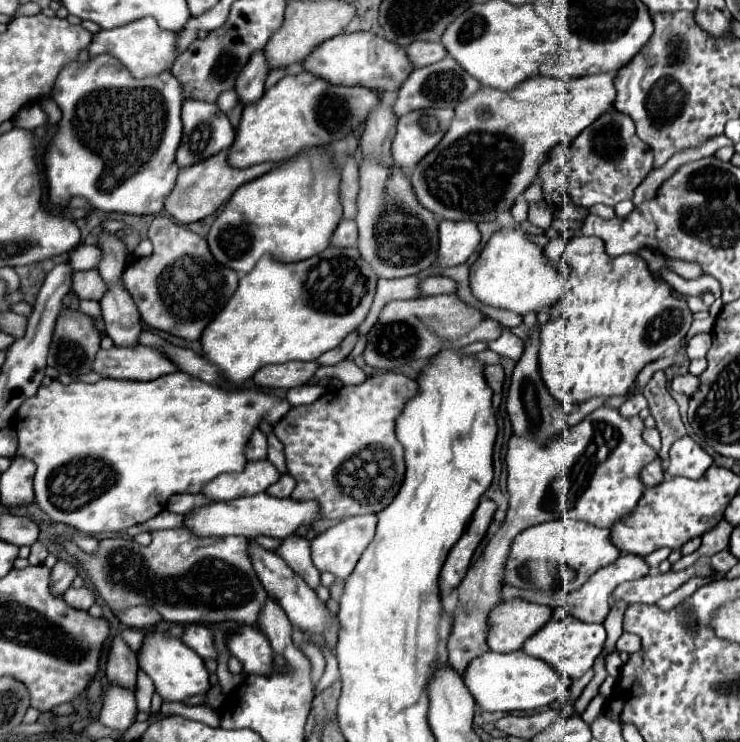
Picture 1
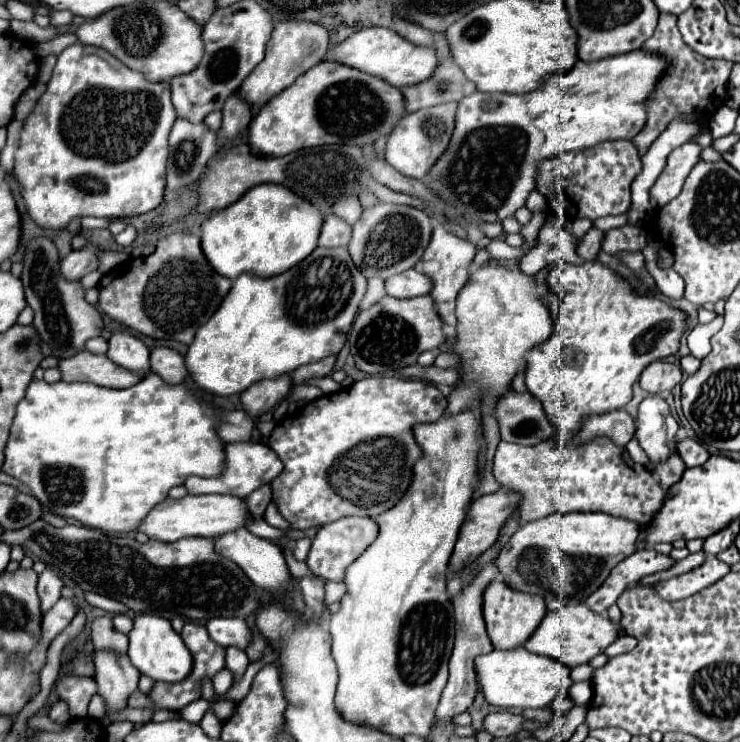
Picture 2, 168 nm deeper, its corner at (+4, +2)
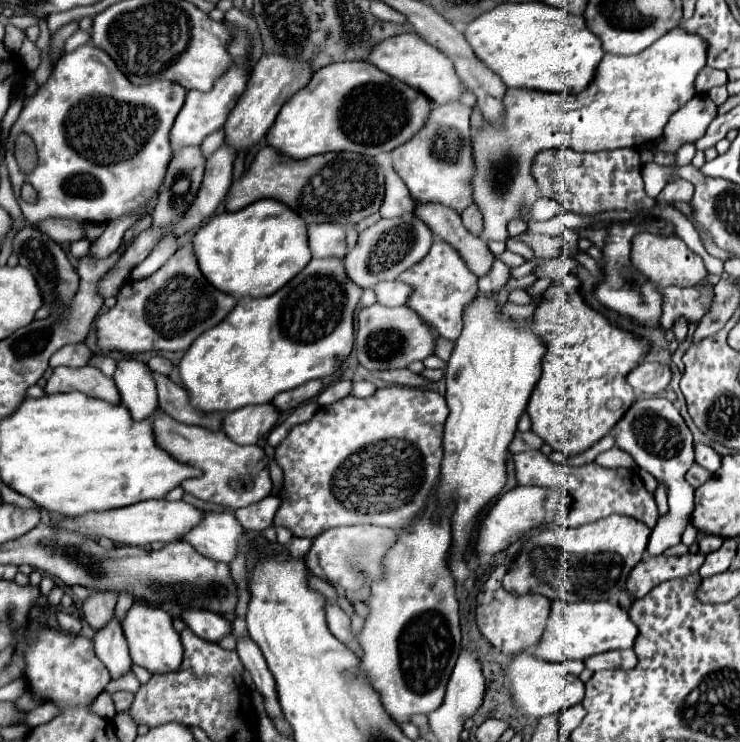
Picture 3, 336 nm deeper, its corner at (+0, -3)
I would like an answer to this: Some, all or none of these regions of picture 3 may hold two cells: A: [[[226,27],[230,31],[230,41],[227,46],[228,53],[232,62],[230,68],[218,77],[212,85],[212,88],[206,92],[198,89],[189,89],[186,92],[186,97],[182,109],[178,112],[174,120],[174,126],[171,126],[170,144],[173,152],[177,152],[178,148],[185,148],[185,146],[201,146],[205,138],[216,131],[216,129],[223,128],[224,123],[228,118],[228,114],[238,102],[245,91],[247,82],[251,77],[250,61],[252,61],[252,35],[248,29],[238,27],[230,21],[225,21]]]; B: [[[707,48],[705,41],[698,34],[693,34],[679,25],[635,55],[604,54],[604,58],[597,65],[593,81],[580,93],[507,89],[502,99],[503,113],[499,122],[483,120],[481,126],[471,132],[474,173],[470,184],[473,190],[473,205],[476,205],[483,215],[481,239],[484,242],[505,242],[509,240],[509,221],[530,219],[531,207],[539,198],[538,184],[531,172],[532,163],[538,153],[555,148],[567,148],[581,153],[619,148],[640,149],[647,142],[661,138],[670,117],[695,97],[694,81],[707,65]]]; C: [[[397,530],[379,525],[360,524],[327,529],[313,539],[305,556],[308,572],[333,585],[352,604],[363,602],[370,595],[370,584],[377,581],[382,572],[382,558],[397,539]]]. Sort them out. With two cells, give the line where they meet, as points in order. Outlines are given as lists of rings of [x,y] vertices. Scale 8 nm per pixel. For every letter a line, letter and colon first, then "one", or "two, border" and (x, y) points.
A: one
B: one
C: one

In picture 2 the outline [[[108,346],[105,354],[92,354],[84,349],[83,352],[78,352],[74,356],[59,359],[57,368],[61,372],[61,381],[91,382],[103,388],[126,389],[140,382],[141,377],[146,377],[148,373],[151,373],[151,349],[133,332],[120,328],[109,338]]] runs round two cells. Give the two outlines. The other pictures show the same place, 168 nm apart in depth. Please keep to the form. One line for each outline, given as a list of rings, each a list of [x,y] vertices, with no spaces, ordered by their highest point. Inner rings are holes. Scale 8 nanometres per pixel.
[[[120,328],[109,338],[108,346],[105,356],[108,356],[117,366],[141,377],[151,373],[151,349],[133,332]]]
[[[85,350],[66,359],[59,359],[57,367],[63,382],[91,382],[103,388],[126,389],[140,382],[141,375],[114,364],[105,354]]]

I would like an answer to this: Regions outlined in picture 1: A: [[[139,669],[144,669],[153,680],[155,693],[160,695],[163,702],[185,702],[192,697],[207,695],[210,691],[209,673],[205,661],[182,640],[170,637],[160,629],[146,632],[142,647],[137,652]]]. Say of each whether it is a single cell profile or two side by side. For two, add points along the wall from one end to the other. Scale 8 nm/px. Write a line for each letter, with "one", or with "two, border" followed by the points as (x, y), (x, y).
A: one

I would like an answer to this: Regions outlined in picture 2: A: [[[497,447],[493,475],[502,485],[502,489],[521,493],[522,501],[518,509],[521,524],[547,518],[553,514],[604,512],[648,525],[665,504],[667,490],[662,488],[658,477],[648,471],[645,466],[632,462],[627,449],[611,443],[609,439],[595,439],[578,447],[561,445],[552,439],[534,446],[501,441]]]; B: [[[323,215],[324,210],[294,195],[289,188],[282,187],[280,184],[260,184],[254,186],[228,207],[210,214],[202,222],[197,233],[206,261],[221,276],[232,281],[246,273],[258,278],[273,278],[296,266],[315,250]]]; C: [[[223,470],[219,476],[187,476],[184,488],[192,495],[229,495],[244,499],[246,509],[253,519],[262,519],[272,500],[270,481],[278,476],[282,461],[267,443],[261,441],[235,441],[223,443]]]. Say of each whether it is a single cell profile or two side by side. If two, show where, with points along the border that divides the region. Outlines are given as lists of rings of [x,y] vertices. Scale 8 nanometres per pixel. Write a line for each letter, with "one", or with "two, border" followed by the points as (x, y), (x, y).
A: one
B: one
C: two, border (268, 485), (264, 484), (258, 487), (244, 499)

